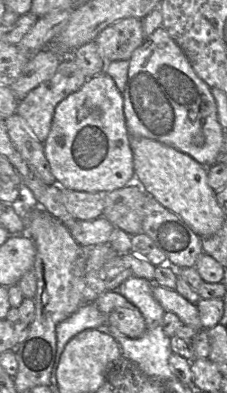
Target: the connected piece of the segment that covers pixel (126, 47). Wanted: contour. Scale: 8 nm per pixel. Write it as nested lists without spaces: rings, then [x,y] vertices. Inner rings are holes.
[[[130,17],[121,19],[103,29],[94,40],[99,55],[110,63],[128,60],[146,39],[142,19]]]

